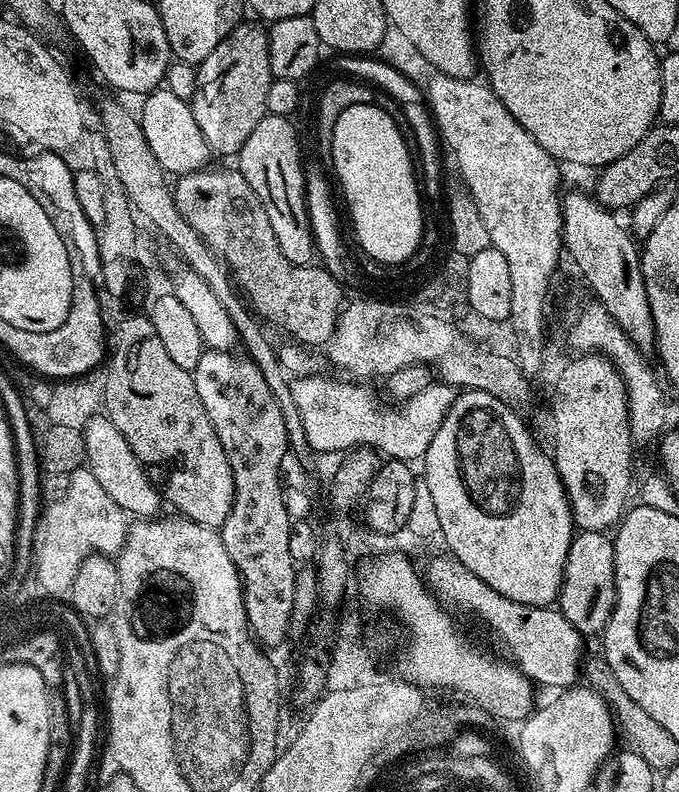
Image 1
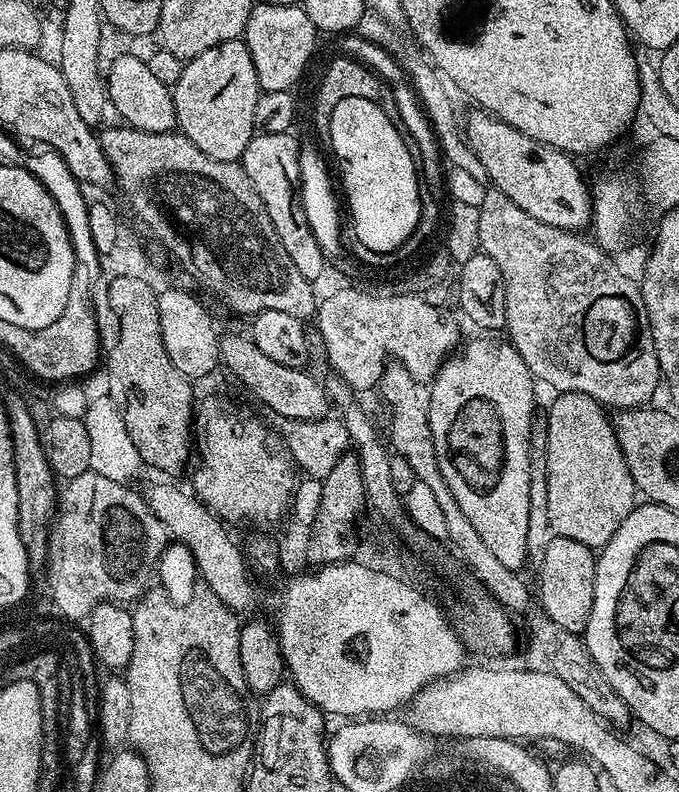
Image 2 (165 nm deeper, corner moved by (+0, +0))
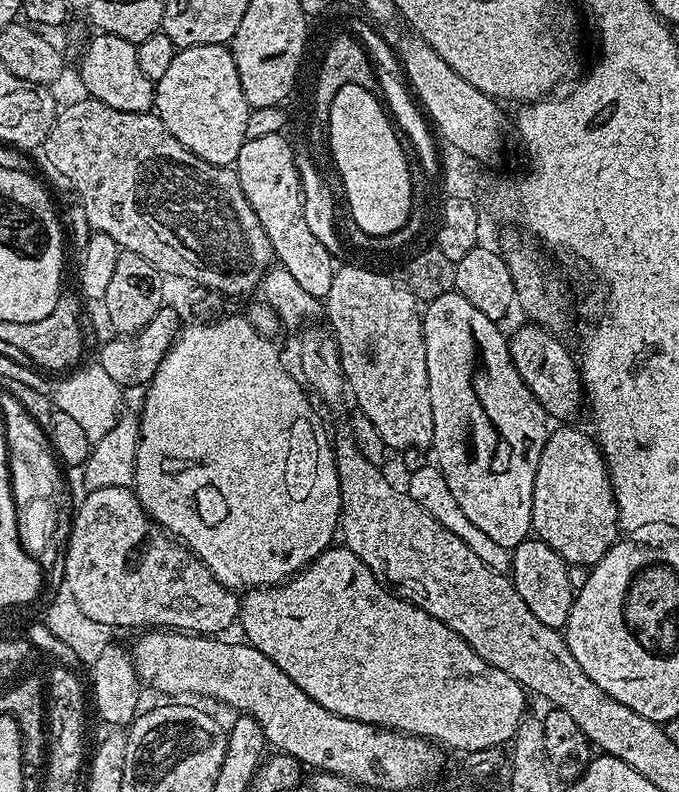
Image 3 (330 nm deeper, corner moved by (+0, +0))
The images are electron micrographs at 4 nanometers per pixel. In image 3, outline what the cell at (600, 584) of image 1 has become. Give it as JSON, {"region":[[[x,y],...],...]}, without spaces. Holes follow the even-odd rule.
{"region":[[[539,538],[523,540],[518,547],[511,549],[512,566],[510,579],[512,585],[518,590],[522,602],[530,606],[530,614],[542,622],[542,626],[550,626],[557,630],[563,629],[568,623],[568,615],[572,609],[574,599],[574,584],[569,565],[564,563],[562,557]]]}

